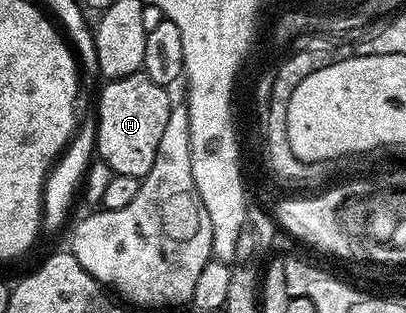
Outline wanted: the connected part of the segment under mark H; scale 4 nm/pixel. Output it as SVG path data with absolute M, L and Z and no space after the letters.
M143 71L120 77L114 81L106 80L104 84L105 86L101 89L101 102L98 103L97 111L95 111L96 156L107 162L114 173L145 177L147 171L151 171L151 163L155 163L155 151L159 151L159 139L163 139L163 130L167 127L167 115L174 107L174 102L169 101L170 90L152 81Z

